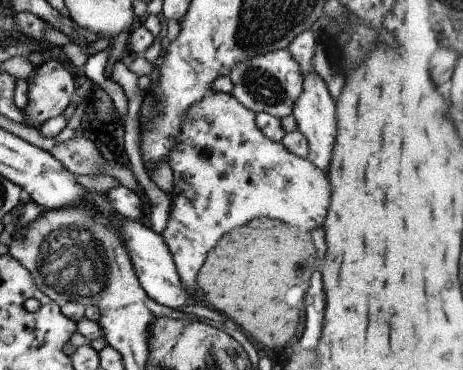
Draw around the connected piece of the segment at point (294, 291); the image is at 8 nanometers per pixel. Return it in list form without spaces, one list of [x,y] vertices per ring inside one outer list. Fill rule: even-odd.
[[[240,225],[239,227],[229,230],[226,234],[222,235],[217,242],[217,245],[209,251],[206,256],[204,264],[201,266],[199,272],[195,276],[197,289],[197,296],[202,304],[208,304],[208,307],[214,309],[224,316],[228,314],[228,318],[234,322],[234,325],[238,324],[242,328],[242,332],[246,334],[253,343],[260,342],[266,346],[266,348],[282,347],[287,345],[289,338],[296,332],[296,316],[300,316],[300,306],[302,306],[302,296],[308,288],[308,278],[312,274],[312,268],[314,268],[314,244],[310,240],[310,234],[308,232],[298,232],[297,227],[287,226],[282,230],[278,227],[264,227],[264,228],[251,228],[247,225]]]

